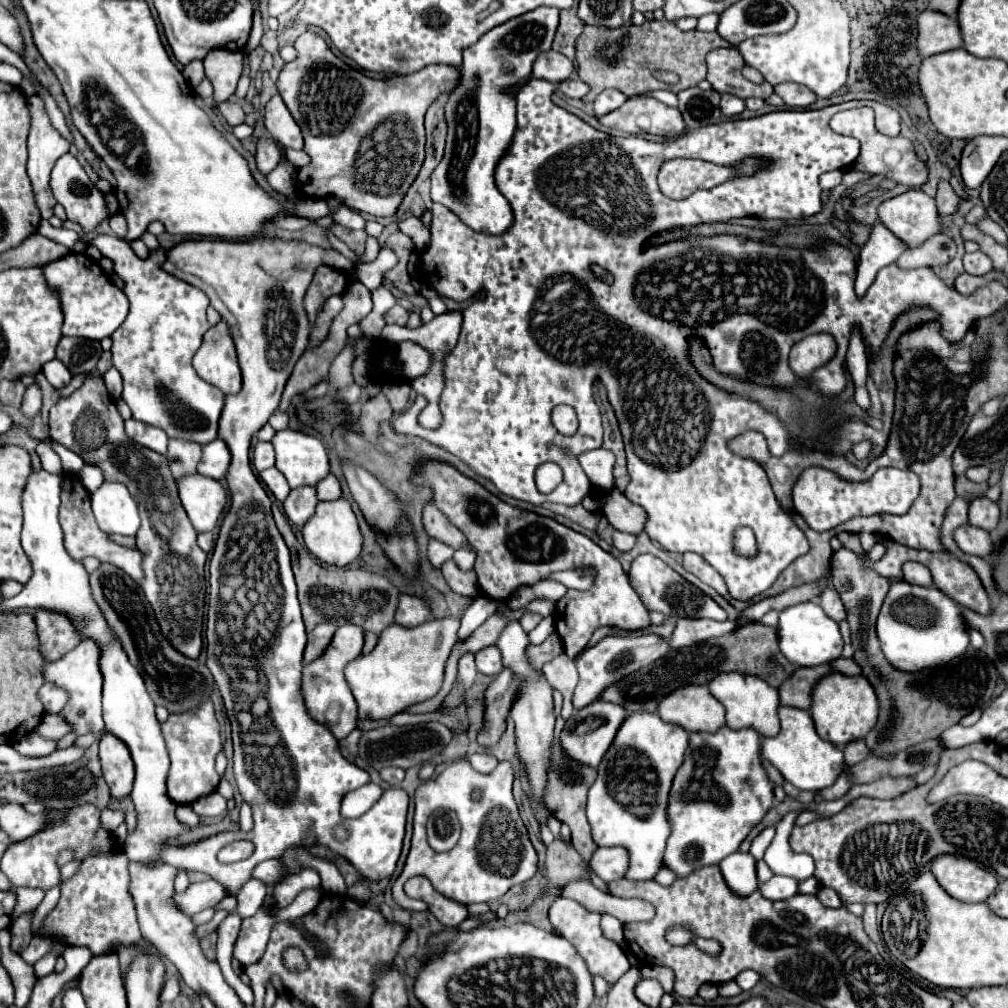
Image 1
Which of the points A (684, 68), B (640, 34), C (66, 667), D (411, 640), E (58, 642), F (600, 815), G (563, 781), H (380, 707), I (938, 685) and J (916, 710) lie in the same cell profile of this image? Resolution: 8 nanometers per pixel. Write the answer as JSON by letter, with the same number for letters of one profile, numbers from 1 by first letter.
{"A":1,"B":1,"C":2,"D":3,"E":4,"F":5,"G":6,"H":3,"I":7,"J":7}

